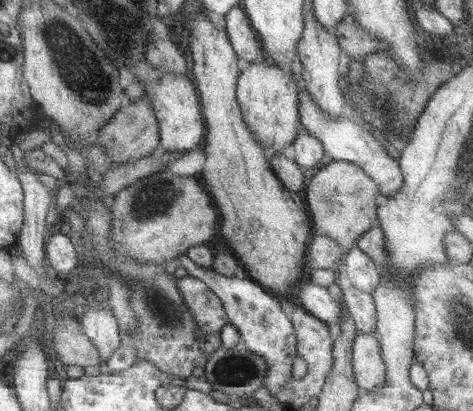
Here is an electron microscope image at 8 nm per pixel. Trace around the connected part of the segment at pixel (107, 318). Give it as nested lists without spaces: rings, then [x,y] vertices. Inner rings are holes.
[[[110,306],[102,310],[86,310],[84,316],[80,316],[80,322],[86,328],[86,334],[92,338],[92,342],[102,352],[102,366],[100,370],[108,374],[108,362],[116,354],[116,350],[122,346],[122,332],[120,322]]]

